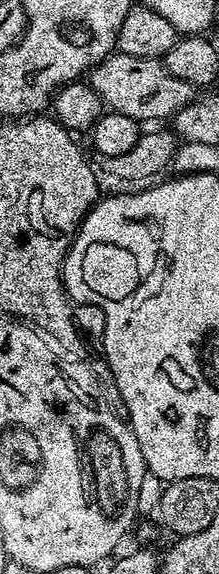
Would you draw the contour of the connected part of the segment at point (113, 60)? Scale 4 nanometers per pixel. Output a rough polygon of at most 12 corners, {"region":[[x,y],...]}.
{"region":[[118,51],[89,84],[112,113],[174,118],[193,86],[158,57]]}

